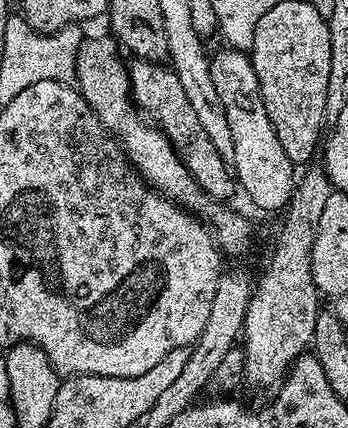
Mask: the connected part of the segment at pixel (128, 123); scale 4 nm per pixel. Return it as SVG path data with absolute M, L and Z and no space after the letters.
M105 35L93 38L90 36L79 47L75 62L75 83L78 91L99 117L106 130L119 140L130 163L146 183L173 200L174 203L180 203L185 210L192 211L198 217L204 217L208 226L215 232L217 246L226 256L247 254L249 242L253 239L252 225L239 212L232 211L229 205L211 201L209 196L202 191L201 186L194 181L193 175L185 167L180 154L174 151L169 139L162 134L160 128L138 113L136 106L132 103L128 68L126 62L121 59L122 52L119 43L115 37Z

